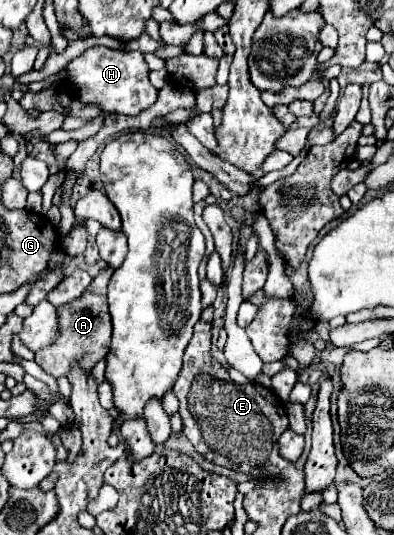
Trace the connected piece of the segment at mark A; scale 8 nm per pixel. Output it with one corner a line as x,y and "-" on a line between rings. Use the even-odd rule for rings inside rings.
106,266
100,270
100,274
92,280
88,290
82,294
80,300
70,302
68,306
60,306
60,338
52,344
48,350
36,352
36,362
52,376
66,376
68,366
80,358
84,362
86,370
92,370
94,364
104,358
110,350
110,336
112,336
112,322
110,322
110,312
108,312
108,300
106,300
106,286
110,282
114,268

